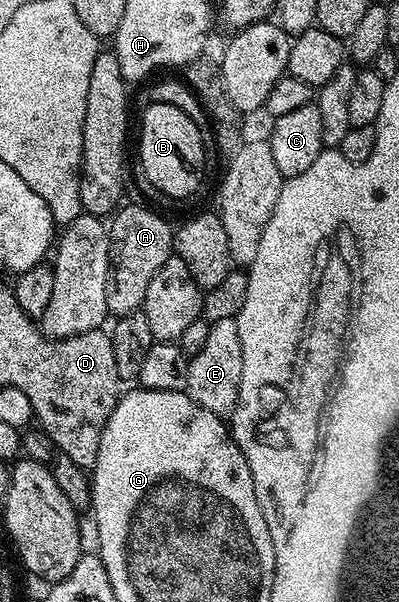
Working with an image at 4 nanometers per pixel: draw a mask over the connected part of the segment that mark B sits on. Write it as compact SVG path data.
M151 101L143 109L143 122L139 125L139 165L147 176L147 181L159 193L167 197L191 197L199 189L203 181L203 172L209 168L205 155L207 144L201 139L201 131L197 131L197 123L185 115L177 107L167 101Z

